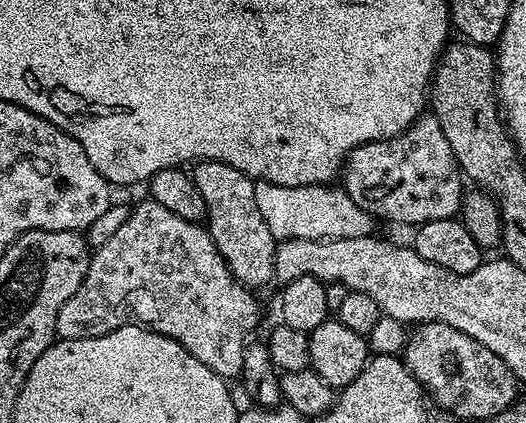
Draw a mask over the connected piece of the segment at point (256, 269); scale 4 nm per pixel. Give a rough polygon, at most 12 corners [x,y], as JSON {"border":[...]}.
{"border":[[205,160],[193,179],[205,227],[248,290],[275,276],[256,181]]}

